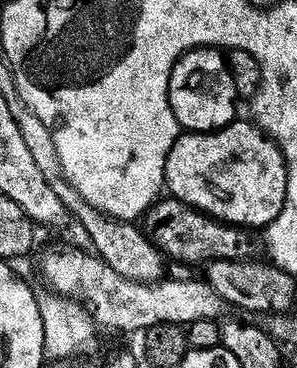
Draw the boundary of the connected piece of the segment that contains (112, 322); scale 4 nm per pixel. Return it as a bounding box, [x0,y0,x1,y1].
[42,248,230,334]

